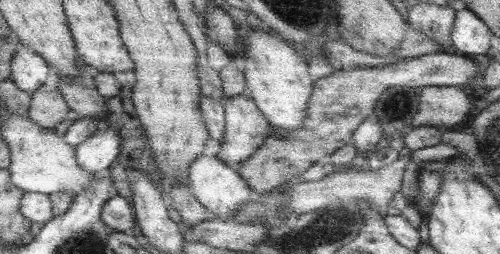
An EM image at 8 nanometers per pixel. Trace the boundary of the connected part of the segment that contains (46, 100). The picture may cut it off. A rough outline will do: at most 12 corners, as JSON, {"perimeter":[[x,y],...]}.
{"perimeter":[[36,89],[28,119],[52,131],[74,119],[58,91]]}

